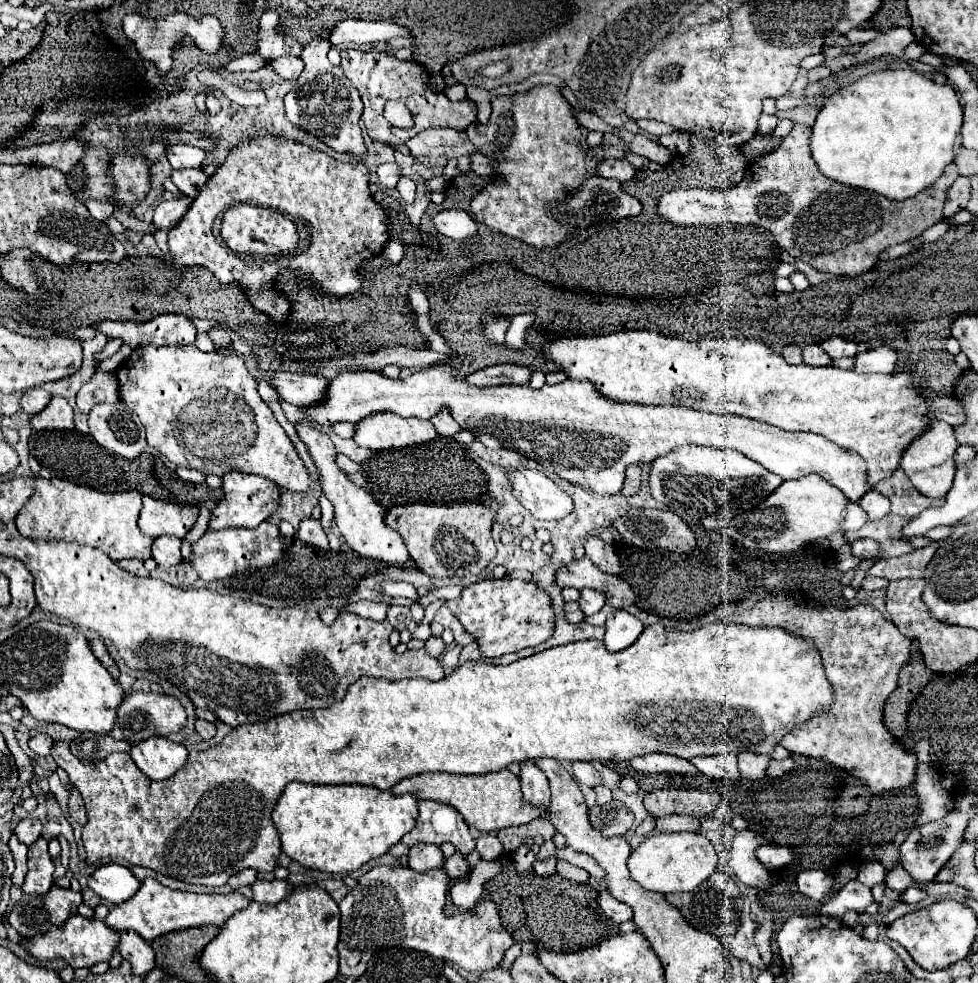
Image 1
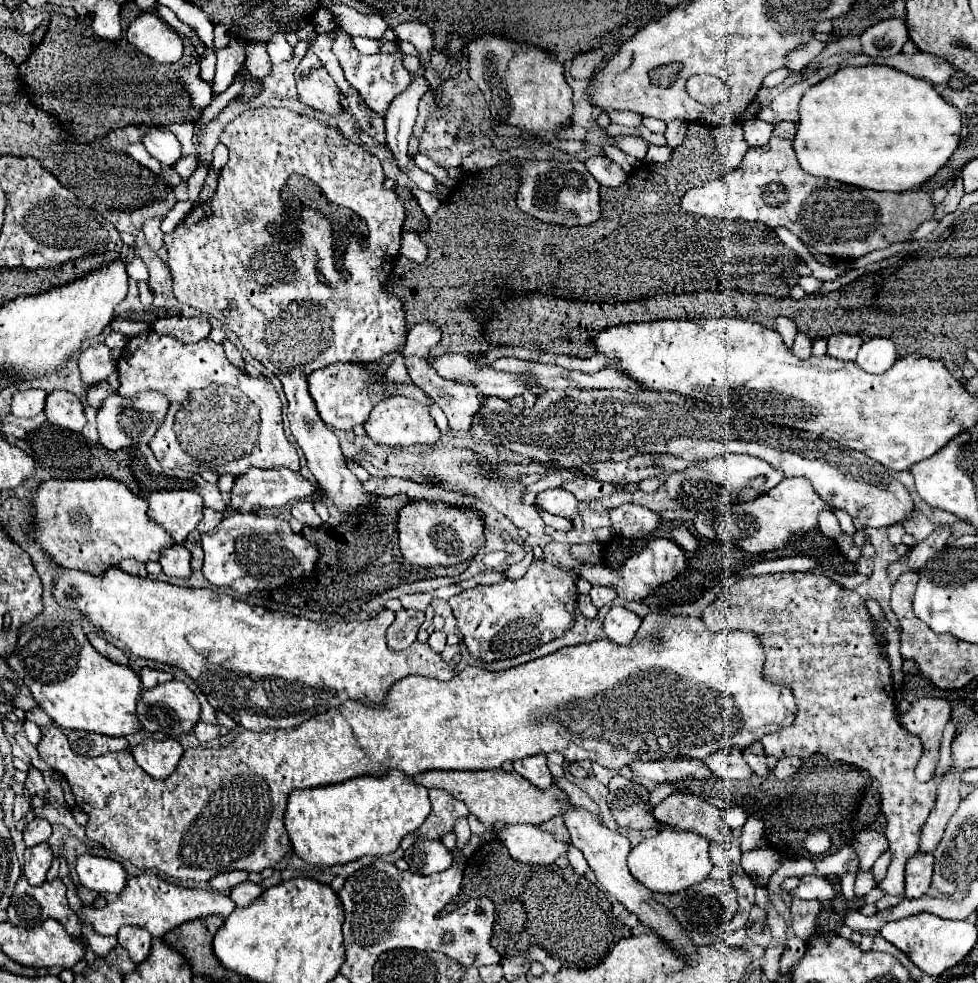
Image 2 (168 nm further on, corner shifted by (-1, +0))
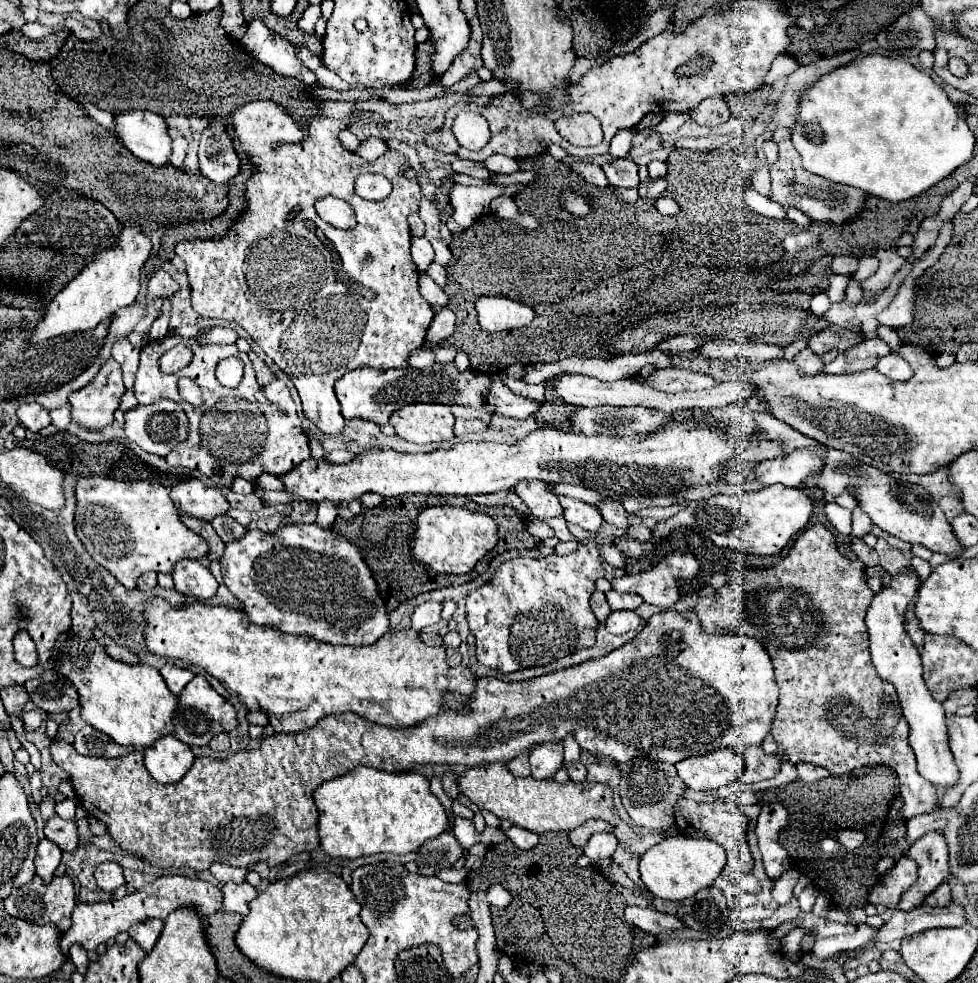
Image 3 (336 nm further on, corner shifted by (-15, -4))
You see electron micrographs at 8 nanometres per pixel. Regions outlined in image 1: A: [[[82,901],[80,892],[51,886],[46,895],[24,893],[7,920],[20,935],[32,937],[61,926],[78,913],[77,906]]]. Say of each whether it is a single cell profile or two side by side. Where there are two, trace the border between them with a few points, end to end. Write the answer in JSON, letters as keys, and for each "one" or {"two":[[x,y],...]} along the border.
{"A":"one"}

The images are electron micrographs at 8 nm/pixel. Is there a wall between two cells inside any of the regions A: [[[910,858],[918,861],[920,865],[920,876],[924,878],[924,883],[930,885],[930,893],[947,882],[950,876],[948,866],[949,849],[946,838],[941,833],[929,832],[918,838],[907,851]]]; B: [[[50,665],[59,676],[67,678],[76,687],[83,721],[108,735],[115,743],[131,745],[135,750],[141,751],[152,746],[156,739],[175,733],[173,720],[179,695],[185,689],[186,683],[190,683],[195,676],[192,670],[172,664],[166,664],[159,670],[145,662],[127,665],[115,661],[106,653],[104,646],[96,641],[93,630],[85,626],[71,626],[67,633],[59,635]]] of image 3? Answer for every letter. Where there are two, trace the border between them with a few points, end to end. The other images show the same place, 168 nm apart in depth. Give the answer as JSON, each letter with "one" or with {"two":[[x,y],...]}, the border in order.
{"A":"one","B":{"two":[[159,670],[167,687],[178,696]]}}

